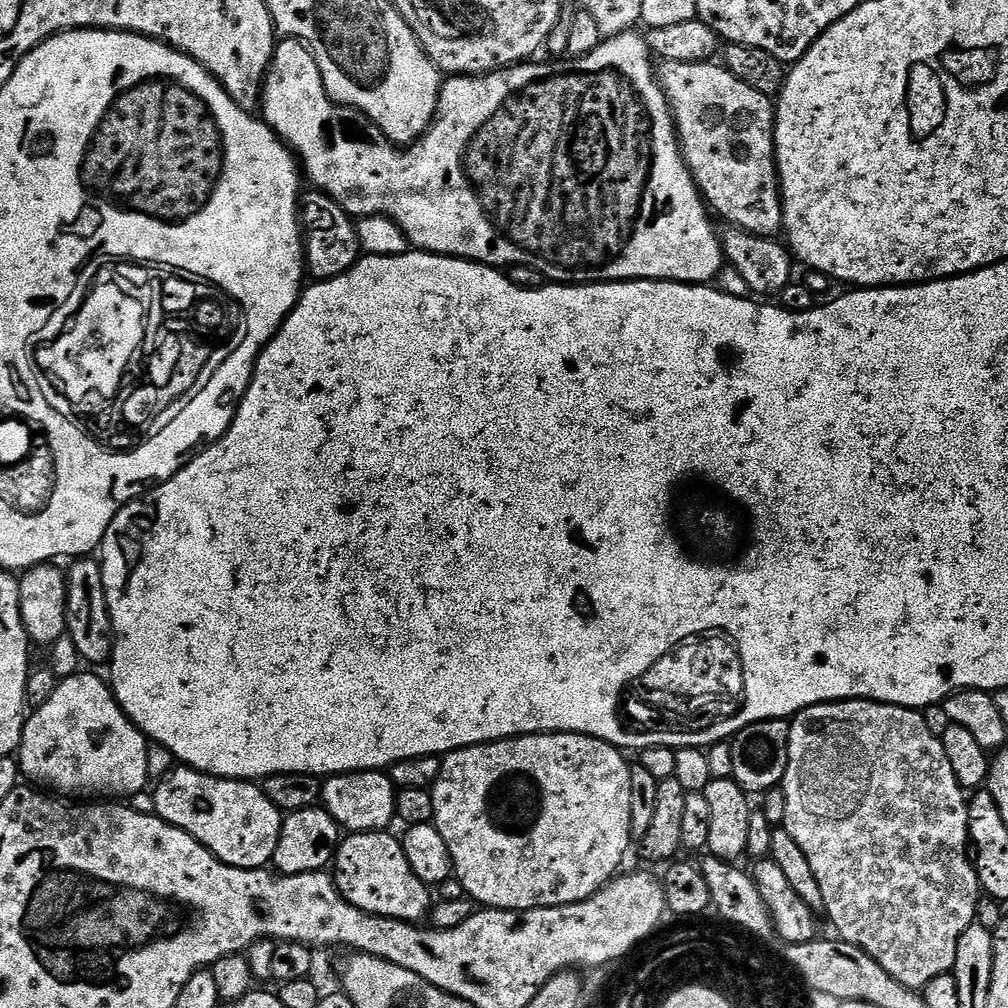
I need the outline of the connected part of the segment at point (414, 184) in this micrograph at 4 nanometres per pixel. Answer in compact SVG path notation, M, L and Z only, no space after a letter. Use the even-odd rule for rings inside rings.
M631 30L622 33L620 36L610 37L601 42L596 49L586 53L584 56L560 58L555 62L548 62L552 64L525 62L515 67L501 68L499 71L492 71L485 75L453 75L451 78L445 79L440 85L440 97L438 98L438 106L436 107L436 117L433 118L428 131L425 132L419 140L415 141L411 146L405 147L403 150L393 144L387 136L384 136L380 127L378 127L365 112L360 111L359 108L350 108L333 102L328 96L326 86L322 82L322 74L318 70L318 62L307 44L303 44L301 40L289 40L284 38L277 43L276 55L272 58L272 65L268 67L268 75L264 77L262 119L269 128L273 128L274 131L276 131L277 136L279 136L298 157L298 163L302 169L303 175L306 177L307 183L308 180L312 183L309 185L311 185L313 189L325 192L327 196L331 196L334 203L338 206L342 206L348 211L348 215L353 218L387 216L389 220L395 222L395 224L404 231L408 243L413 249L421 252L435 252L438 256L459 256L461 260L472 260L475 264L491 264L493 268L499 268L501 270L509 270L516 267L516 265L530 267L540 272L541 275L544 276L545 281L555 282L557 284L614 284L617 280L674 280L678 284L699 284L704 286L709 282L715 281L725 267L726 259L724 251L721 248L721 237L718 235L718 229L716 230L715 226L712 225L713 217L706 207L704 197L700 195L700 189L696 187L696 179L693 178L692 172L684 162L684 157L680 150L680 142L676 135L676 121L672 119L672 108L668 104L664 89L660 86L658 72L654 67L654 57L652 53L648 51L647 39L645 39L641 33L639 36L638 33L639 31Z

